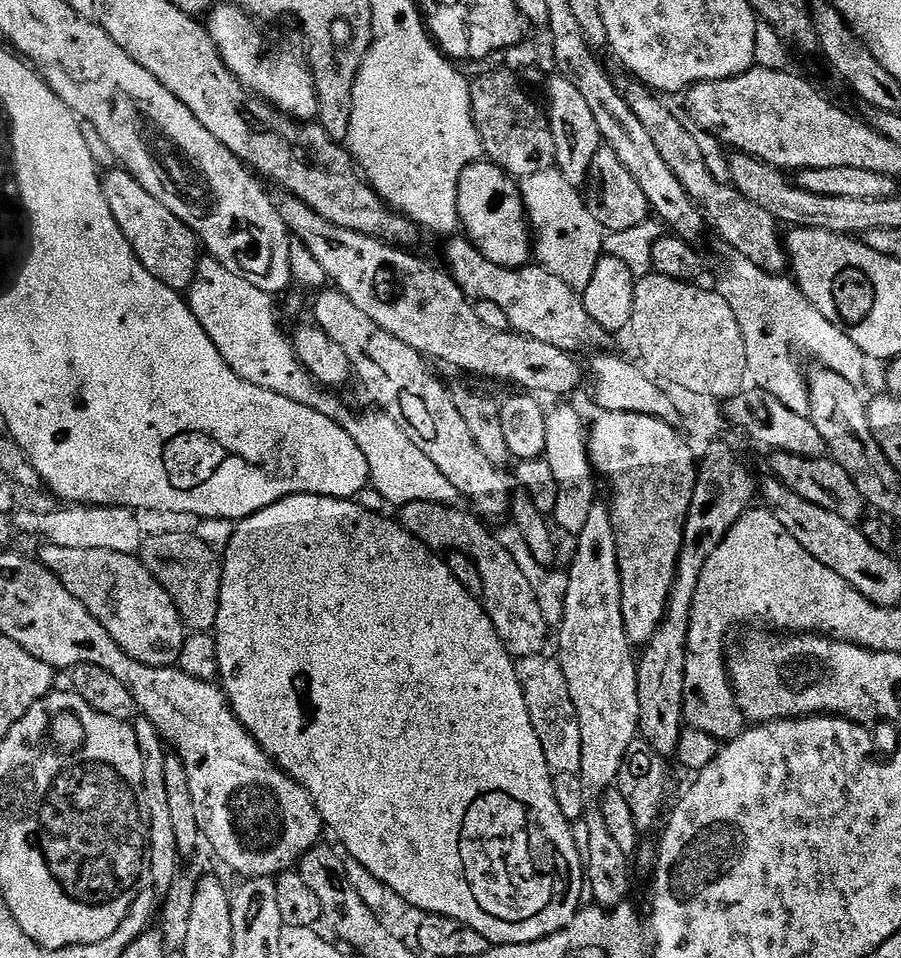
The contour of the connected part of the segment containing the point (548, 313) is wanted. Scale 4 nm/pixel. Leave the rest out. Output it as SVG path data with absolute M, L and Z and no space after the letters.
M467 239L455 240L448 248L447 267L452 279L469 298L497 304L508 315L512 323L509 325L515 331L542 342L550 342L562 351L573 354L600 348L610 339L609 333L586 312L581 293L572 289L562 278L541 266L503 268L483 256L480 249Z

